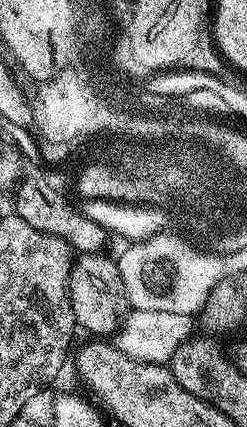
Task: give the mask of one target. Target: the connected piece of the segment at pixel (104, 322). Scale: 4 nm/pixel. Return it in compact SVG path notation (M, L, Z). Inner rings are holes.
M107 252L79 254L72 261L69 292L75 325L80 331L88 330L91 333L88 335L114 335L129 313L125 280L121 280L118 261L114 257L111 259Z

